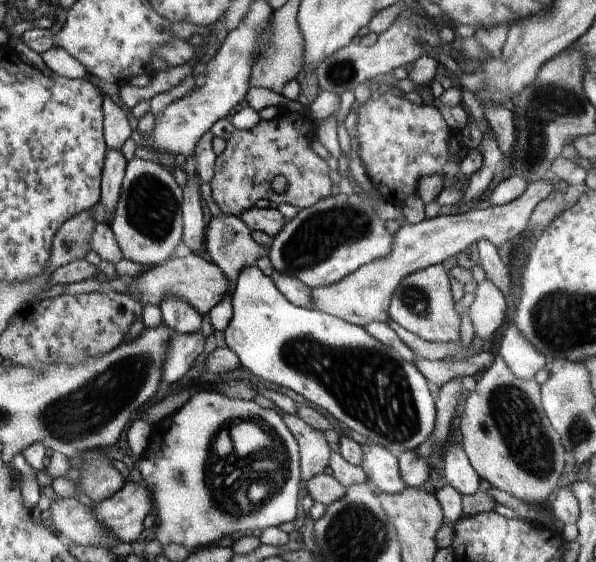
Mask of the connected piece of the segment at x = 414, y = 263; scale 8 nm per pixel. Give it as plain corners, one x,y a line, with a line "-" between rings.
548,176
545,180
529,184
521,197
507,205
492,206
486,209
473,207
462,214
427,218
418,224
409,224
405,221
392,235
394,240
390,245
387,257
375,259
375,261
359,267
354,273
343,277
337,283
311,289
311,297
313,297
311,303
315,310
361,328
371,322
388,323
390,318
388,307
394,289
405,276
427,269
432,265
441,264
448,257
458,255
467,249
473,241
487,240
501,250
508,242
525,231
531,212
554,190
553,186
553,180

